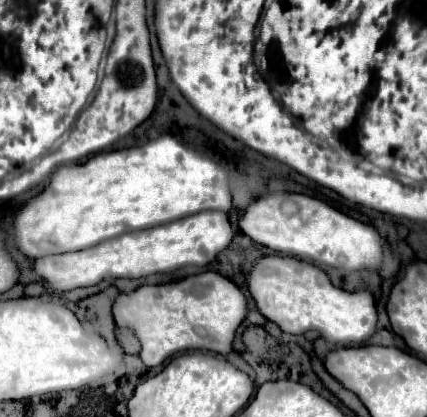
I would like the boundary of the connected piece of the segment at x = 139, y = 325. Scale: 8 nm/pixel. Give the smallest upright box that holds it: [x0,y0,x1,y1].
[113,271,247,367]

